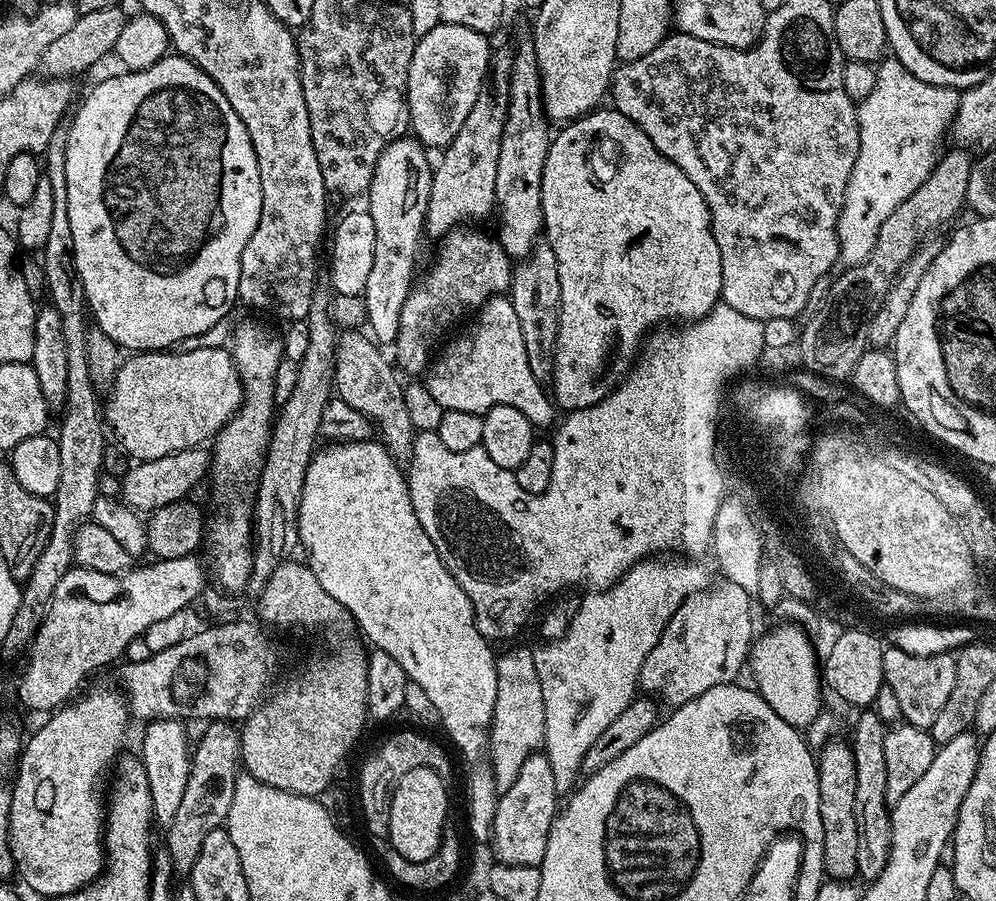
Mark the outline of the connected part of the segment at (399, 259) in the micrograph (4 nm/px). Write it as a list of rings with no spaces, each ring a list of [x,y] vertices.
[[[415,138],[392,141],[378,158],[372,185],[366,193],[366,211],[374,220],[376,241],[374,264],[363,297],[368,307],[367,327],[381,346],[395,345],[402,306],[414,287],[414,277],[417,275],[416,251],[420,248],[420,231],[428,216],[428,195],[434,171],[433,165],[428,165],[427,155],[429,153],[424,145]]]

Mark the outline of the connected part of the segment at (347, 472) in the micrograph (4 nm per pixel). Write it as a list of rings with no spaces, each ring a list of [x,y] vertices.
[[[375,439],[358,440],[355,444],[332,442],[324,447],[313,452],[312,461],[306,466],[306,482],[302,486],[302,498],[296,519],[300,535],[299,547],[308,551],[308,557],[306,557],[308,567],[314,570],[314,578],[318,578],[318,582],[322,582],[322,590],[326,590],[326,594],[330,594],[330,598],[334,598],[334,602],[342,602],[342,606],[356,621],[357,629],[362,633],[363,639],[375,650],[386,650],[386,654],[393,656],[402,666],[402,670],[406,670],[409,681],[422,686],[422,690],[426,690],[427,696],[434,701],[434,707],[438,709],[439,727],[448,731],[449,738],[460,747],[461,754],[468,760],[485,759],[488,730],[492,726],[492,715],[494,714],[494,698],[498,698],[498,674],[496,673],[496,656],[494,651],[492,652],[493,645],[488,637],[478,630],[470,598],[466,598],[466,594],[462,590],[462,586],[458,586],[454,574],[450,574],[450,570],[446,570],[442,558],[438,558],[438,550],[434,546],[434,542],[430,542],[430,534],[426,534],[426,530],[422,530],[422,522],[418,522],[418,514],[414,514],[414,506],[410,502],[405,469],[401,467],[396,457],[384,447],[383,443],[377,442]]]

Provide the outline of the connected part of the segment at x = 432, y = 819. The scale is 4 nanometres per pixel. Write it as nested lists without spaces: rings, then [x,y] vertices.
[[[429,768],[409,770],[403,778],[398,778],[390,802],[390,826],[386,837],[387,843],[392,843],[390,846],[392,852],[402,854],[402,858],[410,862],[426,862],[426,858],[430,858],[430,854],[438,850],[448,824],[446,823],[448,820],[448,788],[444,785],[444,780],[445,777],[441,773]]]

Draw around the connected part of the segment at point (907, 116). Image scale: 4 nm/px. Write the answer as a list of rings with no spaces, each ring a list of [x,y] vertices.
[[[884,58],[875,65],[876,77],[874,90],[859,101],[856,117],[858,118],[858,158],[854,158],[854,170],[850,170],[850,182],[846,186],[846,194],[842,202],[842,210],[838,218],[836,233],[840,239],[839,263],[844,268],[853,268],[866,258],[870,258],[878,236],[882,230],[882,222],[926,182],[930,170],[938,159],[936,147],[943,136],[949,135],[952,120],[960,105],[961,89],[950,86],[934,86],[930,82],[922,82],[922,78],[914,78],[902,62],[895,58]]]

